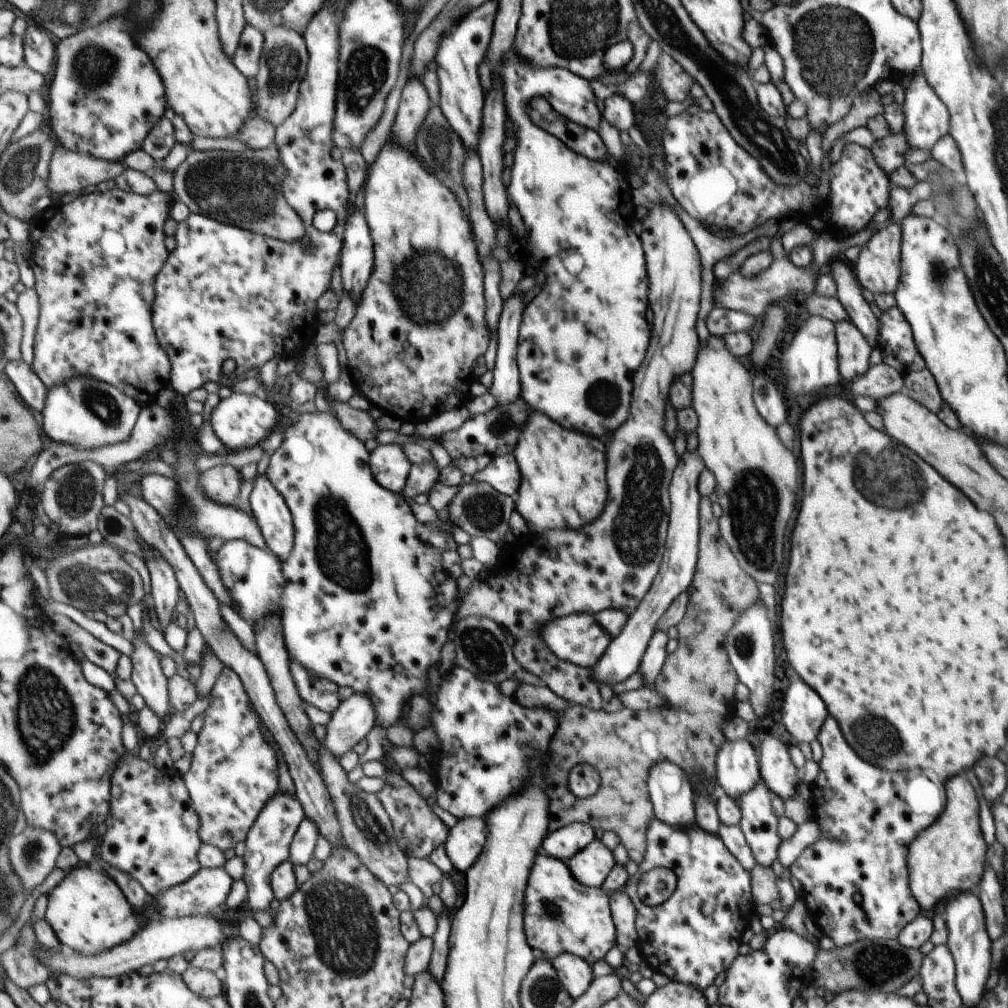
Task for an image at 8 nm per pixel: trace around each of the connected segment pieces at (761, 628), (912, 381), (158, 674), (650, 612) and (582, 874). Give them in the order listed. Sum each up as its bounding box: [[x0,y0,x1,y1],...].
[[726,600,778,718],[904,368,945,413],[133,631,172,719],[591,451,706,684],[567,837,614,887]]

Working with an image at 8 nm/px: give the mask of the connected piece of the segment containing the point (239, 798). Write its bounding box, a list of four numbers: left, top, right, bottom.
[184,666,280,851]

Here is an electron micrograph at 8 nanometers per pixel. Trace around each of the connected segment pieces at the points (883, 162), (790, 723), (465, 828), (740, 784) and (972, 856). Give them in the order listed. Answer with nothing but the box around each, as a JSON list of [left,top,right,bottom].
[[871,130,910,175],[782,679,829,743],[444,817,488,871],[717,740,761,802],[910,774,986,910]]

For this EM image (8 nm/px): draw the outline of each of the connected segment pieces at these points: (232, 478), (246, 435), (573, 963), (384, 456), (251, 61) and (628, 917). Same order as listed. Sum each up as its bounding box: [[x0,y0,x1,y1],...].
[[200,465,244,505],[212,390,278,451],[552,952,595,1000],[370,444,413,493],[234,25,264,80],[611,891,637,951]]

